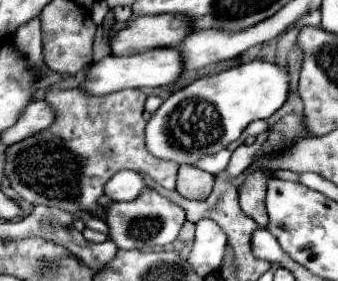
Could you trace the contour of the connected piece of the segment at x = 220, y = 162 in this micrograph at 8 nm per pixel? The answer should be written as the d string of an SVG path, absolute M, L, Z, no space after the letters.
M223 149L217 155L211 155L209 159L203 159L203 163L199 163L199 169L209 171L213 175L219 175L229 165L229 159L231 159L231 151L229 149Z

